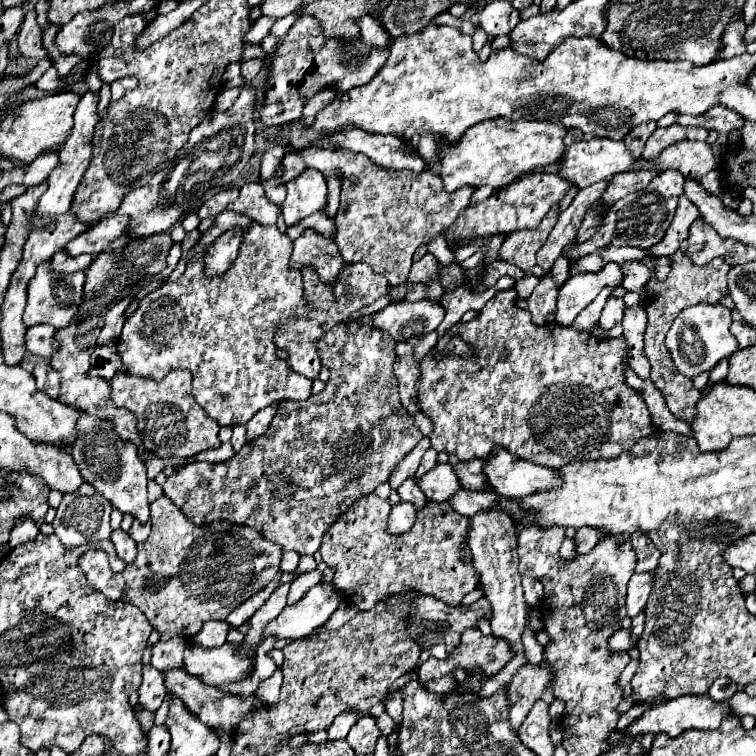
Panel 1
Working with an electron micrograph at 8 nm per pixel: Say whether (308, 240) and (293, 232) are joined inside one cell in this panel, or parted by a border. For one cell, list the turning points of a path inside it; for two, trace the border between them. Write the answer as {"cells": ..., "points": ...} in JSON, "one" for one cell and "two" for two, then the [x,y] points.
{"cells":"two","points":[[293,241],[304,230],[308,230],[308,228],[313,228],[318,234],[324,235],[326,238],[335,239]]}

